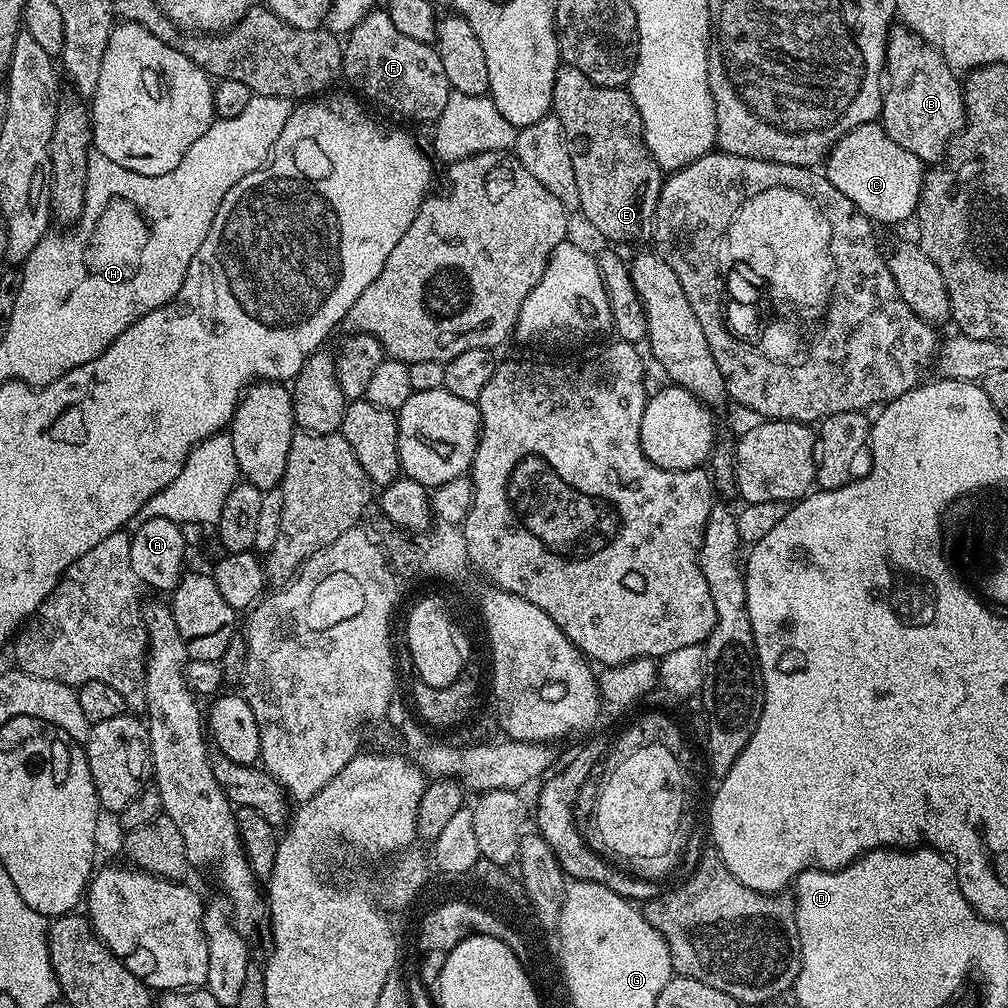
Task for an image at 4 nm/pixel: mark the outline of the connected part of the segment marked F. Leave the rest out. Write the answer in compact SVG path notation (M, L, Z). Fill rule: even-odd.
M373 10L365 14L358 26L347 33L342 47L343 79L348 79L365 101L373 100L386 111L393 112L404 120L434 122L440 117L448 96L453 92L440 54L433 45L414 42L414 38L399 32L394 27L394 22L390 22L387 11Z

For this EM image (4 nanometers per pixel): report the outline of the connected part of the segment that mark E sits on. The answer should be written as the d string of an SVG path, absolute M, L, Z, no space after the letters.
M561 63L556 77L554 78L554 86L552 87L552 107L551 111L558 118L558 122L562 122L562 130L564 131L564 141L568 147L570 154L570 166L574 166L574 182L578 182L578 198L580 199L579 215L582 214L588 219L588 224L600 236L605 236L605 241L616 242L612 240L645 240L647 241L652 235L652 230L656 222L656 206L658 204L658 194L660 193L660 185L662 183L662 170L654 162L654 158L650 154L650 150L644 145L644 127L642 126L642 118L638 114L638 110L632 101L632 95L624 88L607 88L606 86L598 86L594 82L590 82L590 78L586 78L586 74L582 74L582 70L574 70L574 66Z

